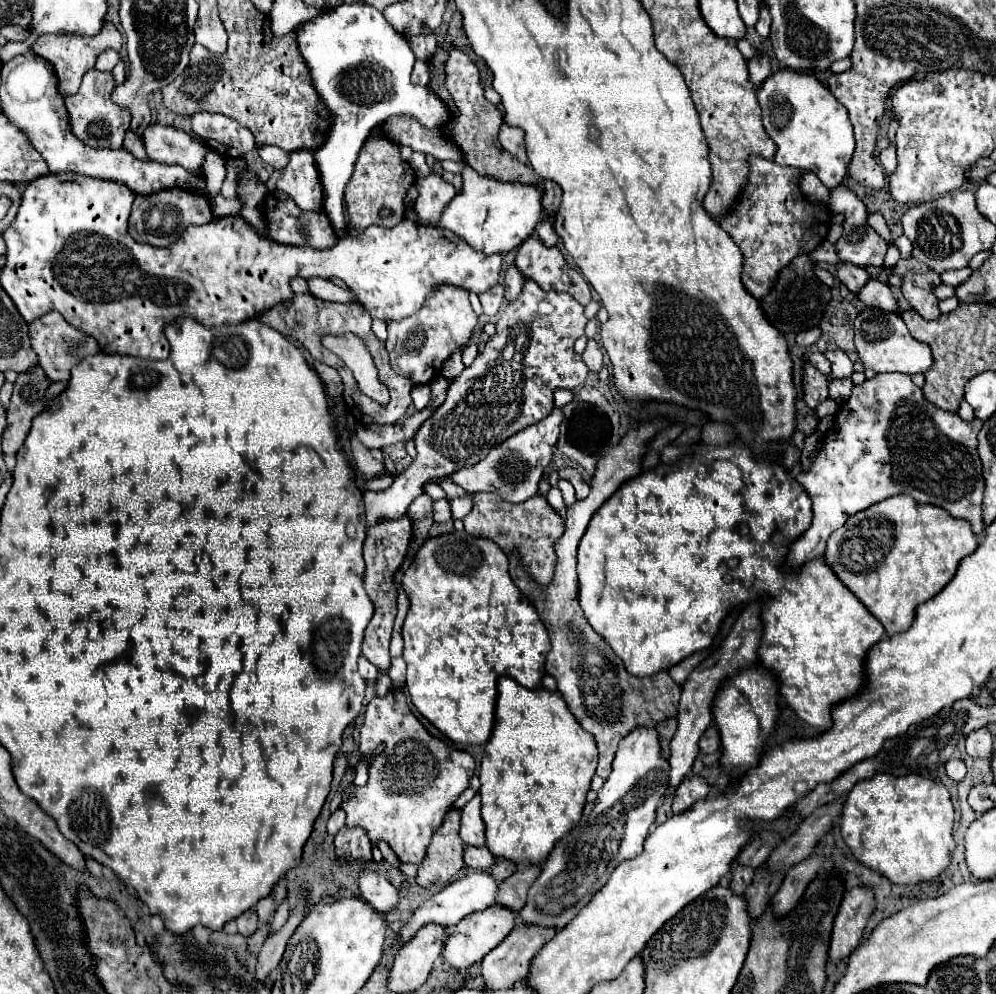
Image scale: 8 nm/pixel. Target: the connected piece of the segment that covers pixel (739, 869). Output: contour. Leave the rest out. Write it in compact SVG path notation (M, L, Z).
M736 866L732 870L732 882L730 882L730 888L740 896L744 894L744 890L750 886L752 878L754 878L754 868L746 868L746 866Z

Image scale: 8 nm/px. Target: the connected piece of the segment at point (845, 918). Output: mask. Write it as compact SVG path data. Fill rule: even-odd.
M852 888L844 894L832 926L828 960L838 964L860 944L866 922L874 910L874 896L868 888Z

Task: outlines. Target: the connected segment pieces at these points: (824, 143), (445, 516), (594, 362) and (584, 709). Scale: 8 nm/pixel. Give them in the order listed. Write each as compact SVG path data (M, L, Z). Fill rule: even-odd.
M784 68L770 74L760 84L758 100L762 106L762 124L778 146L774 162L810 170L828 188L838 186L844 180L844 170L854 150L854 134L848 110L830 94L830 90L812 74Z
M438 500L434 504L434 520L436 522L446 522L452 518L452 512L450 512L450 500Z
M588 340L588 346L586 346L584 354L582 354L582 360L590 368L590 372L598 372L602 368L602 364L604 364L602 362L602 350L600 350L596 340Z
M652 422L652 424L642 424L638 430L630 430L622 438L620 446L612 450L612 454L606 454L604 458L600 458L596 466L596 474L590 480L590 494L584 500L576 500L566 510L566 532L556 542L558 562L554 570L554 580L548 586L540 586L532 582L532 578L528 578L528 574L522 568L518 568L518 558L510 556L510 576L514 584L520 588L520 592L528 596L536 606L552 640L552 650L546 658L546 672L556 678L558 692L566 700L578 724L594 736L600 752L596 774L604 780L612 772L612 762L614 762L618 742L638 726L654 728L658 722L674 718L682 688L668 676L668 672L658 672L656 676L650 676L650 678L638 678L628 674L622 660L612 652L612 648L604 640L600 640L600 636L592 630L592 626L588 626L576 598L578 594L576 548L582 534L586 532L586 526L592 514L626 480L640 474L640 460L646 452L646 442L662 426L664 426L662 422ZM552 624L554 624L554 632L552 632Z

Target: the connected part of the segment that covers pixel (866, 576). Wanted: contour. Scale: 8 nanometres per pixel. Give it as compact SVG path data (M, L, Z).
M898 494L876 502L874 506L848 518L846 524L828 538L824 560L838 576L838 580L882 622L886 634L894 636L910 628L916 606L936 596L956 574L960 560L970 556L976 550L976 546L978 544L968 520L952 518L940 506L918 504L912 496Z

